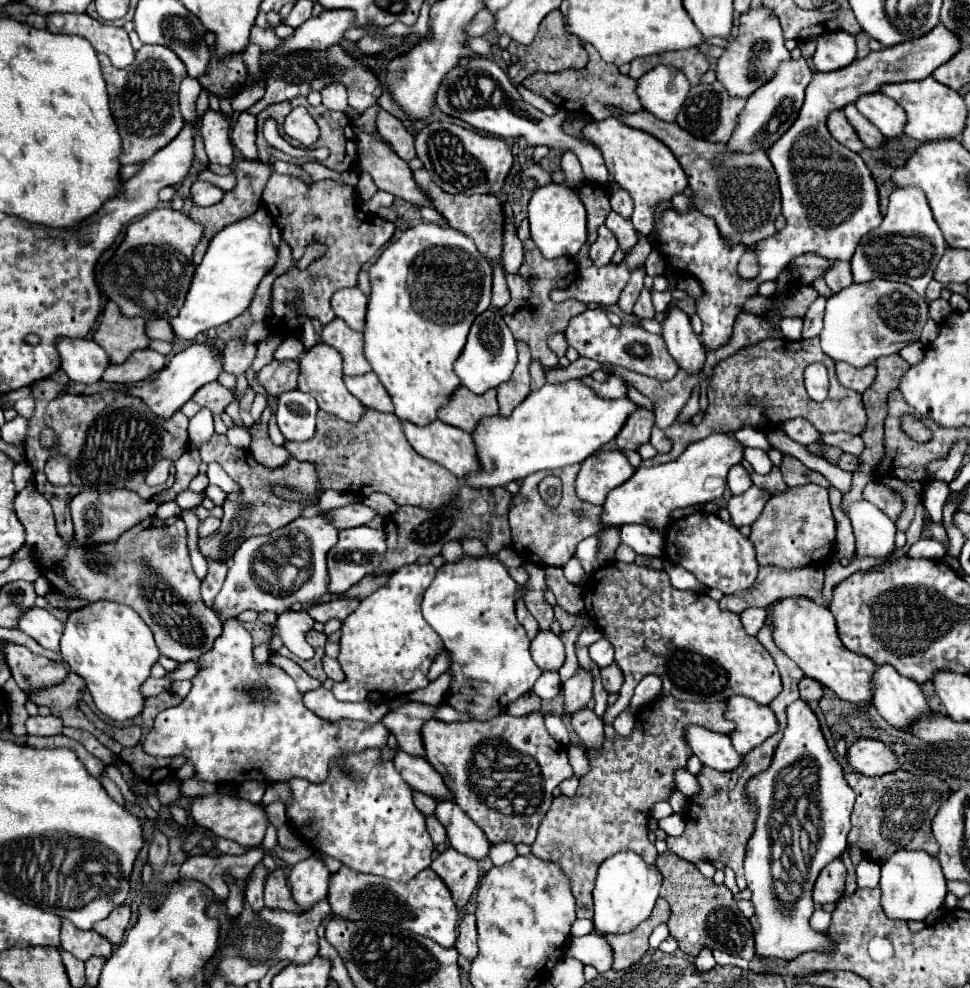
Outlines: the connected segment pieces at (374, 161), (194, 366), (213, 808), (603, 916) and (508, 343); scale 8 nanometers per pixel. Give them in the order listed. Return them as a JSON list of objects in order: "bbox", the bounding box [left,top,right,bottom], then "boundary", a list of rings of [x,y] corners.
[{"bbox":[356,133,430,207],"boundary":[[[358,133],[356,145],[362,173],[368,173],[378,189],[388,191],[394,197],[410,201],[418,207],[430,205],[430,199],[414,183],[406,161],[402,161],[380,135]]]},{"bbox":[130,343,222,419],"boundary":[[[194,343],[182,353],[176,353],[170,359],[168,367],[164,367],[156,377],[144,381],[138,387],[132,387],[130,393],[140,397],[152,413],[160,415],[162,419],[170,419],[202,385],[216,381],[220,371],[222,371],[222,355],[214,351],[210,343]]]},{"bbox":[190,793,268,849],"boundary":[[[220,793],[196,797],[192,801],[190,815],[192,815],[196,825],[210,829],[216,837],[224,837],[224,839],[236,841],[238,845],[248,847],[248,849],[252,849],[252,847],[262,843],[264,833],[266,833],[266,823],[268,823],[268,815],[266,815],[262,805],[254,805],[254,803],[244,801],[244,799],[230,797],[230,795],[220,795]]]},{"bbox":[594,851,662,933],"boundary":[[[620,851],[608,857],[596,877],[594,889],[594,927],[596,933],[628,933],[636,929],[648,915],[658,899],[658,891],[662,885],[662,875],[656,865],[648,865],[634,851]]]},{"bbox":[454,309,516,395],"boundary":[[[488,309],[482,315],[478,315],[476,321],[472,323],[468,343],[460,359],[454,363],[454,371],[460,377],[464,387],[480,395],[480,393],[486,393],[488,389],[494,389],[506,383],[512,377],[514,367],[516,367],[516,339],[512,337],[512,331],[504,323],[502,315]]]}]

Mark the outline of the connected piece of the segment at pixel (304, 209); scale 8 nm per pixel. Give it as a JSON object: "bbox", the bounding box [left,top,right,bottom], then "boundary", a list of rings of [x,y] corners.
{"bbox":[262,173,396,337],"boundary":[[[274,173],[266,187],[264,187],[264,193],[262,193],[262,201],[266,203],[266,209],[268,213],[272,215],[274,223],[278,225],[284,241],[292,247],[292,257],[298,261],[306,249],[306,245],[310,241],[322,241],[328,245],[328,253],[314,261],[312,265],[308,265],[308,269],[300,269],[298,263],[294,263],[284,275],[280,275],[276,281],[274,281],[274,287],[272,287],[272,315],[268,317],[268,329],[272,335],[278,335],[278,337],[288,337],[288,335],[298,335],[304,327],[304,319],[318,319],[322,325],[330,323],[336,315],[334,311],[330,309],[330,299],[336,291],[340,289],[346,289],[346,287],[356,287],[358,285],[358,273],[362,269],[362,265],[366,261],[370,261],[378,249],[382,245],[386,245],[396,227],[394,223],[388,223],[388,221],[382,221],[380,217],[370,217],[370,215],[360,215],[358,209],[356,209],[356,191],[352,187],[346,187],[342,183],[336,183],[336,181],[320,181],[320,183],[312,183],[312,185],[306,185],[298,179],[292,179],[288,175],[278,175]]]}

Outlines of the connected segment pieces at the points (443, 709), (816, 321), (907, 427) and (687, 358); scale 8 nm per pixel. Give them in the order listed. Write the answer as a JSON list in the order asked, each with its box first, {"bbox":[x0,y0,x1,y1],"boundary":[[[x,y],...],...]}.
[{"bbox":[432,705,462,723],"boundary":[[[440,705],[440,709],[432,715],[432,719],[450,723],[450,721],[462,721],[462,715],[458,711],[454,711],[450,705]]]},{"bbox":[802,297,826,339],"boundary":[[[818,297],[812,307],[808,309],[808,315],[804,317],[804,329],[802,329],[802,339],[808,339],[808,337],[818,337],[820,331],[822,331],[822,317],[824,317],[824,305],[826,305],[826,299],[824,297]]]},{"bbox":[902,415,932,443],"boundary":[[[904,415],[902,417],[902,429],[906,431],[906,435],[918,443],[926,443],[928,439],[932,439],[932,431],[914,415]]]},{"bbox":[662,309,706,373],"boundary":[[[672,309],[666,313],[662,323],[662,337],[668,345],[668,351],[676,359],[678,367],[686,373],[698,373],[706,361],[706,349],[700,343],[700,337],[692,331],[690,319],[684,311]]]}]

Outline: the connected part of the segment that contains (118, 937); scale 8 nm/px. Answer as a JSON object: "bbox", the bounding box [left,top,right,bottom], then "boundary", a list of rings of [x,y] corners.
{"bbox":[92,905,130,945],"boundary":[[[122,905],[118,909],[114,909],[104,921],[96,923],[92,929],[96,933],[100,933],[102,937],[106,937],[112,945],[118,945],[122,941],[126,927],[128,927],[128,921],[130,921],[130,907]]]}

